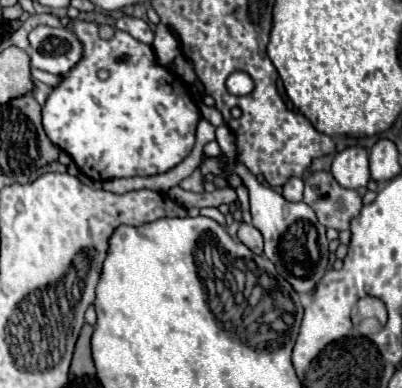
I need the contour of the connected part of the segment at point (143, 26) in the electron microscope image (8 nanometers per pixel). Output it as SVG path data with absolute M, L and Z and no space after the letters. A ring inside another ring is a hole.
M123 16L123 18L119 18L119 20L115 22L115 28L129 32L135 40L139 40L139 42L143 42L143 44L151 44L151 40L153 40L153 36L155 36L153 30L147 26L147 22L139 20L139 18L133 18L133 16Z

